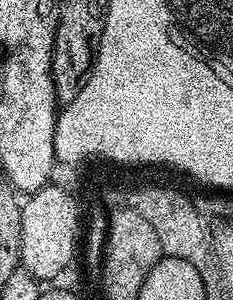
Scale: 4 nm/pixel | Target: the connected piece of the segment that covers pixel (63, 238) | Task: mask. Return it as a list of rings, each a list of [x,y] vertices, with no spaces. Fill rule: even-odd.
[[[49,185],[40,191],[33,191],[23,200],[20,208],[20,262],[33,277],[41,281],[51,281],[57,272],[77,258],[76,246],[80,243],[80,207],[76,199],[64,187]]]

